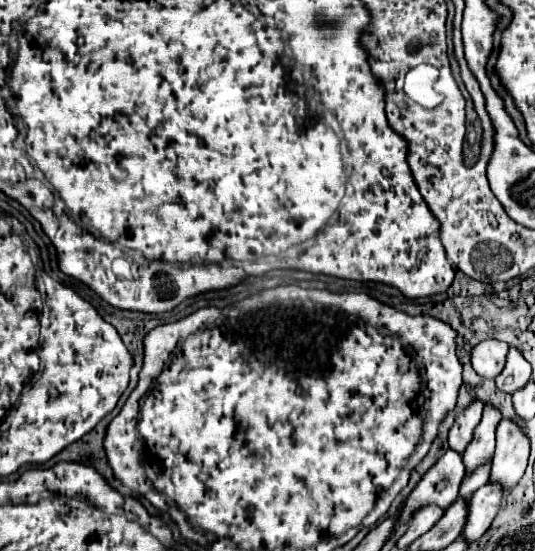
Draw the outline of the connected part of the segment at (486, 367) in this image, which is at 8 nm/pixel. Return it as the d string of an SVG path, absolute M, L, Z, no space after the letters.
M484 340L472 350L472 366L482 378L496 378L506 364L508 344L498 340Z

